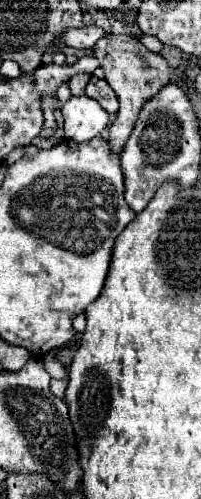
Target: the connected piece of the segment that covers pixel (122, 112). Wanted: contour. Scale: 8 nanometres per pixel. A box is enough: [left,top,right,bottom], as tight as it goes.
[95,34,169,156]

